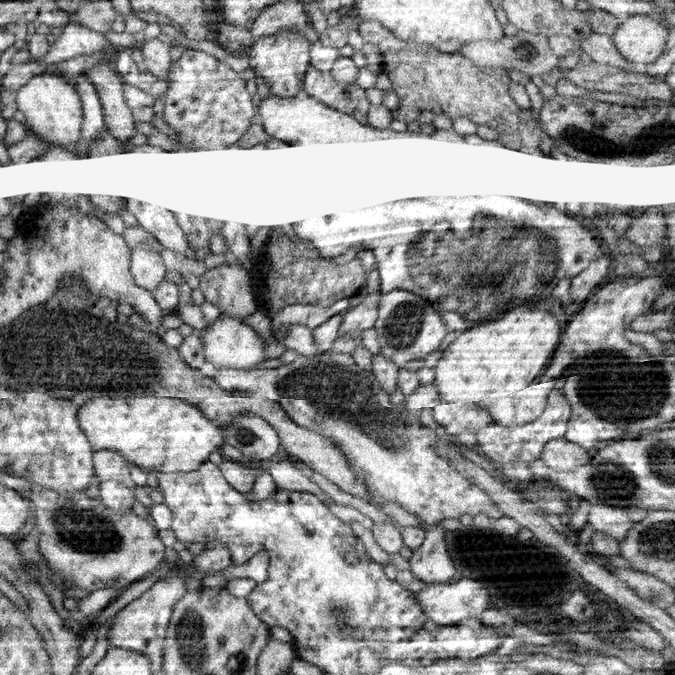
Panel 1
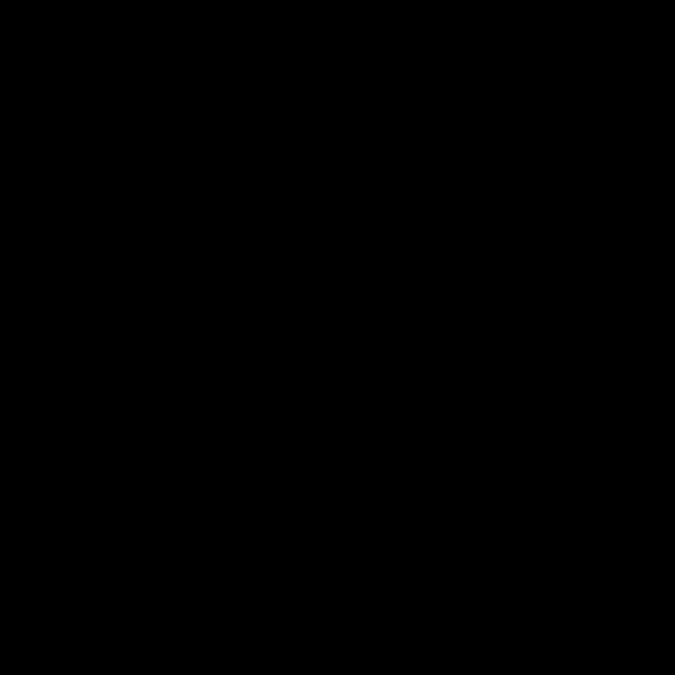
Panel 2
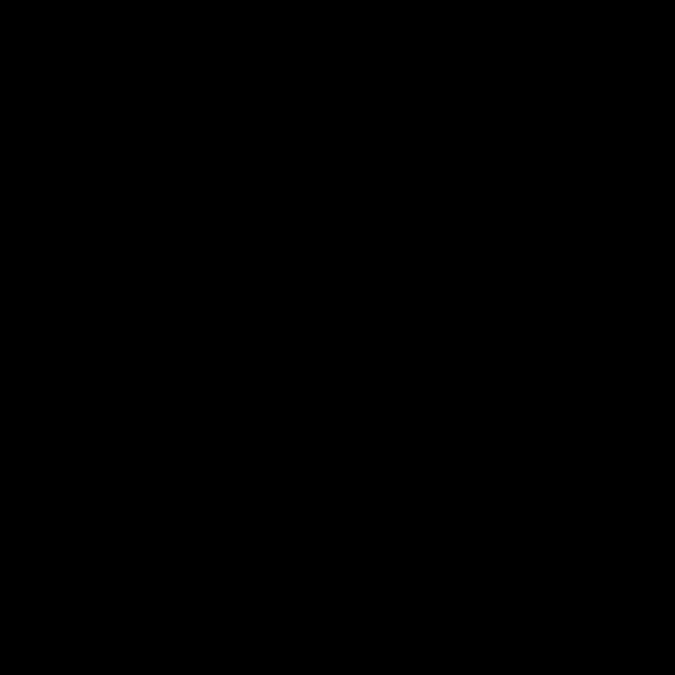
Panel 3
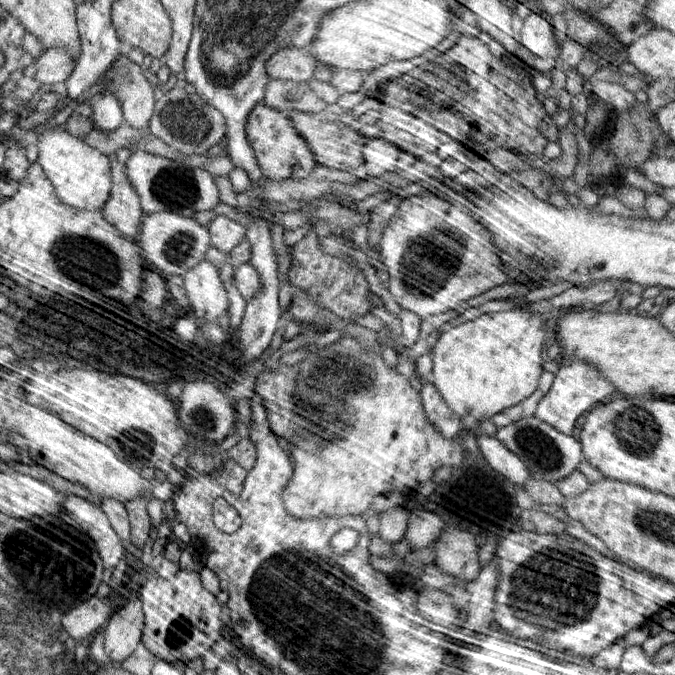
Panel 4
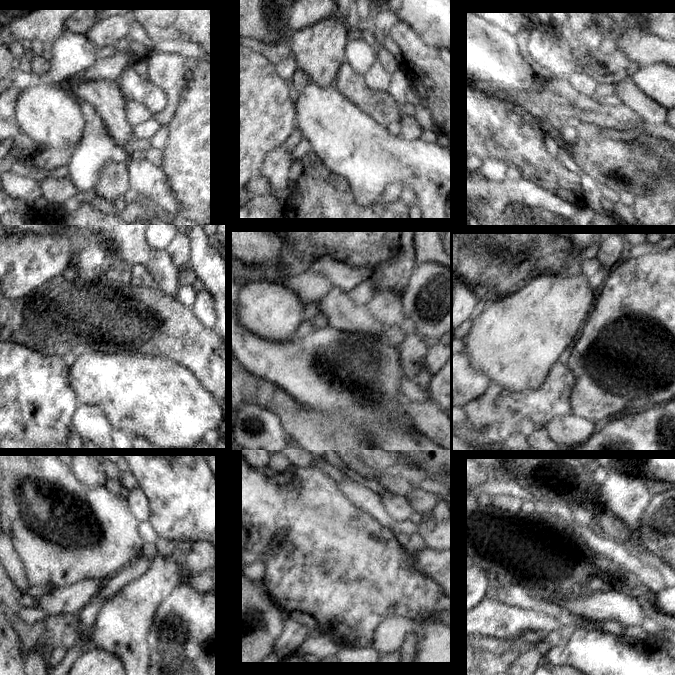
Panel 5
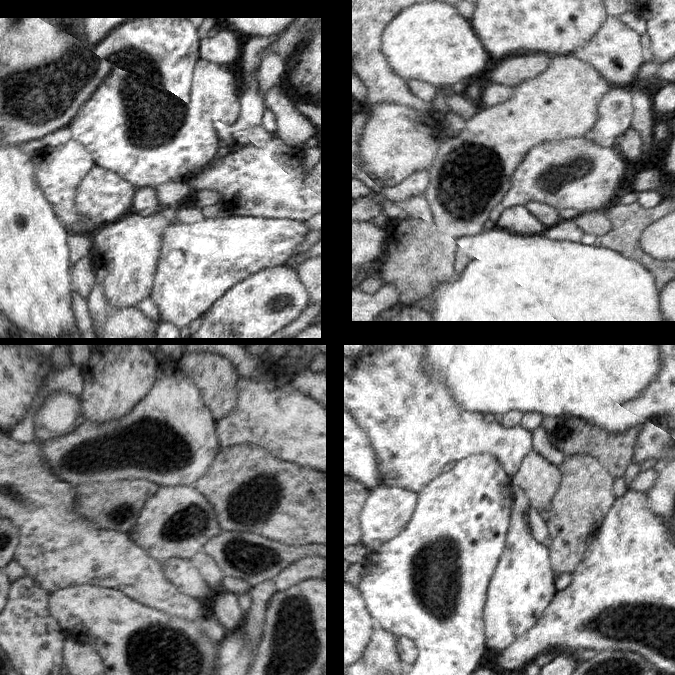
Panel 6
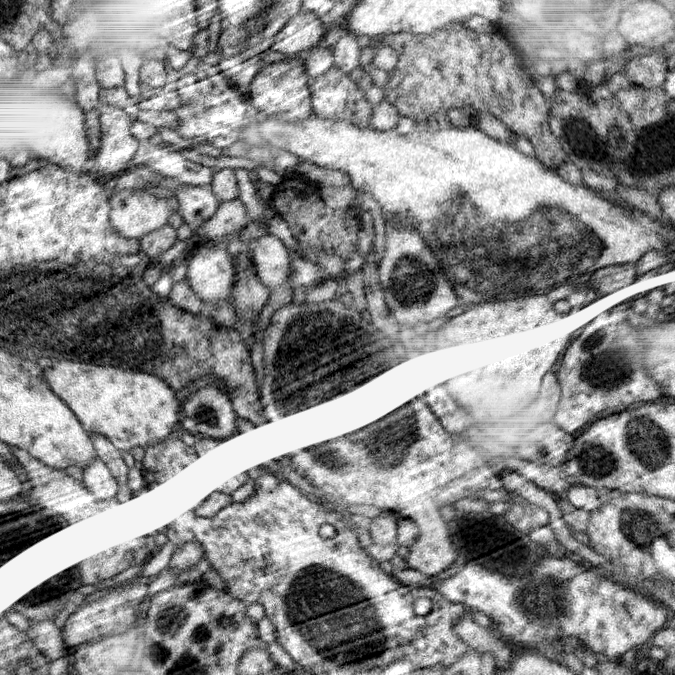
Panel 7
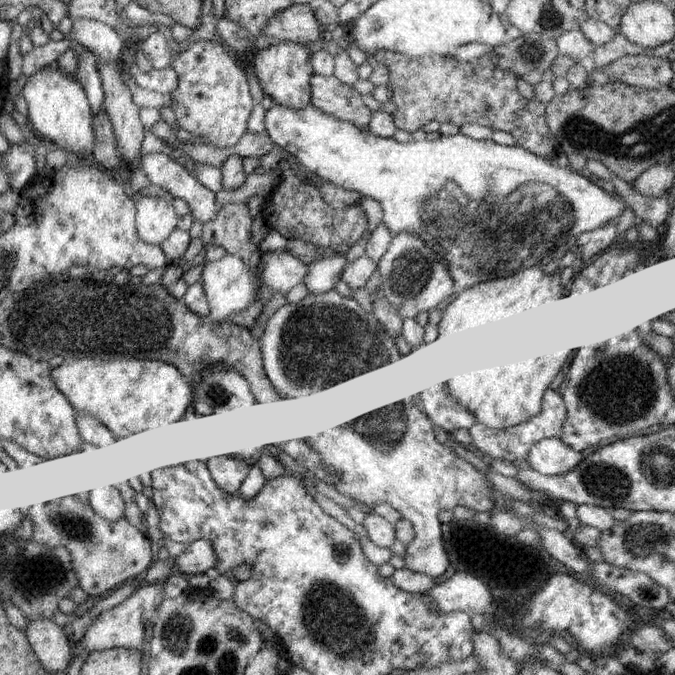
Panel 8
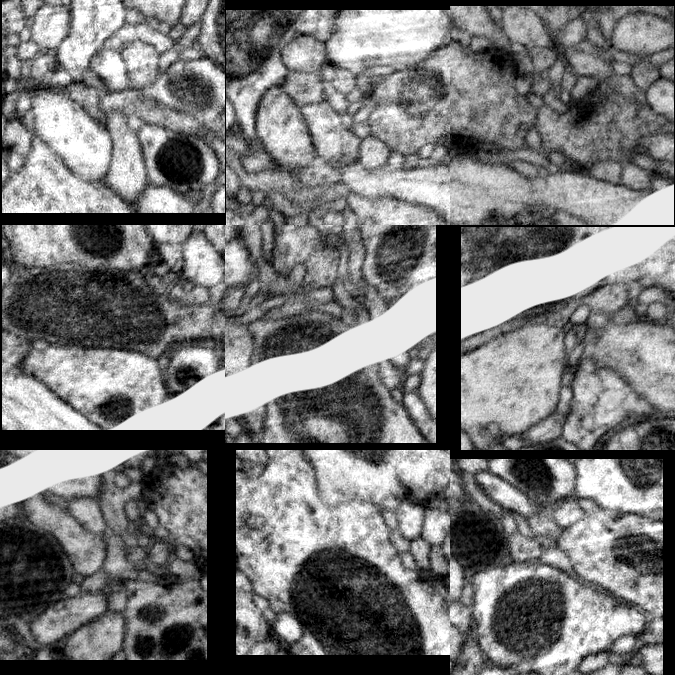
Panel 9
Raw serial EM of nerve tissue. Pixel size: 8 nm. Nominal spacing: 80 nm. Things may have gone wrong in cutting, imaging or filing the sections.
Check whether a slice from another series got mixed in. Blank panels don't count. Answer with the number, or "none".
6

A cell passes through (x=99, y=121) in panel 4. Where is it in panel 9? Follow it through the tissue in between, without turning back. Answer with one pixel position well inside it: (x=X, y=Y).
(x=109, y=66)

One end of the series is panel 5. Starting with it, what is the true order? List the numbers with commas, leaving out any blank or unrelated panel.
5, 1, 8, 7, 9, 4

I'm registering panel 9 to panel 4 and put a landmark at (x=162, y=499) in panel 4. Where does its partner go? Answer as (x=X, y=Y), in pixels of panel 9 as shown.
(x=141, y=505)

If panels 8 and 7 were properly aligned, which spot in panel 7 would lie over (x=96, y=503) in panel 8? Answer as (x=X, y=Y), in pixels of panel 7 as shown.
(x=91, y=472)

